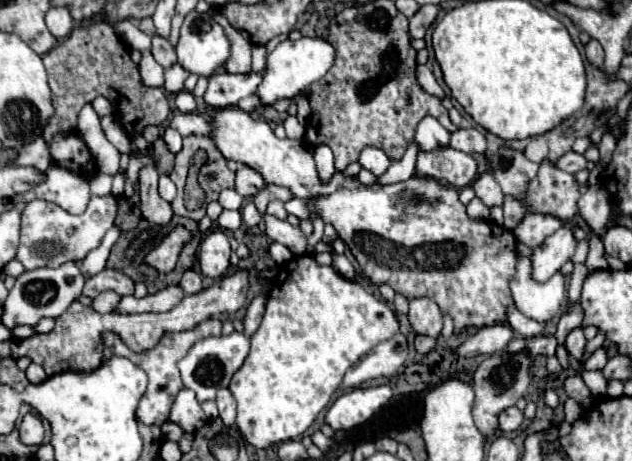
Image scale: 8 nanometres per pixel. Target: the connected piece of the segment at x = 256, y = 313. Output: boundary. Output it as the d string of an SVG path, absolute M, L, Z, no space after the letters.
M261 294L261 296L255 296L255 300L249 304L249 308L247 308L247 316L245 316L245 320L243 320L247 338L251 338L251 336L255 334L255 330L259 328L259 324L261 324L261 320L263 320L263 312L265 312L265 302L267 302L267 298Z

